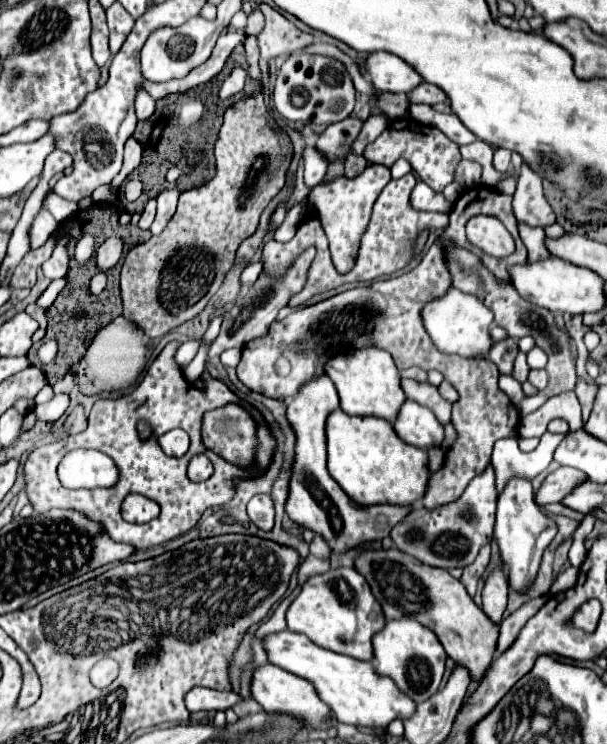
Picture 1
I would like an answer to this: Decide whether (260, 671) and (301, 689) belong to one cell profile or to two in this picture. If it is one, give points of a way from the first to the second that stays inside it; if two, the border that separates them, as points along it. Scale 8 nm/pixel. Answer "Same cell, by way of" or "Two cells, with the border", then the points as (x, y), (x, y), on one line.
Same cell, by way of (290, 689)

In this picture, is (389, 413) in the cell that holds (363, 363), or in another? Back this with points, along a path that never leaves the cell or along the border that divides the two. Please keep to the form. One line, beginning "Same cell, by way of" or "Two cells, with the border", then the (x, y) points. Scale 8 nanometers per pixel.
Same cell, by way of (377, 386)

